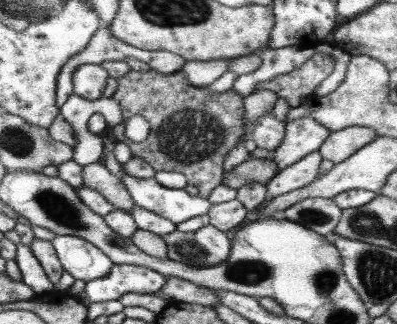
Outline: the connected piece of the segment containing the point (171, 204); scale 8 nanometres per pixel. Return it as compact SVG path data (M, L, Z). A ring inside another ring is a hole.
M124 171L121 181L135 205L161 215L175 224L196 216L206 215L211 206L208 198L204 199L199 195L190 196L184 188L166 188L152 177L138 179Z

